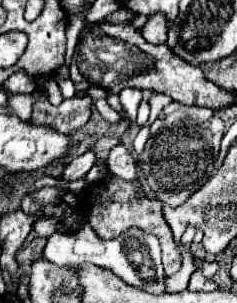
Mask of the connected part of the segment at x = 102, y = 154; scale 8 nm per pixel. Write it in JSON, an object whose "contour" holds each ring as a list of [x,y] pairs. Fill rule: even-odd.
{"contour":[[[101,136],[101,138],[91,146],[91,150],[95,152],[97,160],[107,160],[109,150],[111,150],[111,148],[115,148],[117,144],[119,144],[119,140],[117,140],[117,138],[113,138],[113,136]]]}

